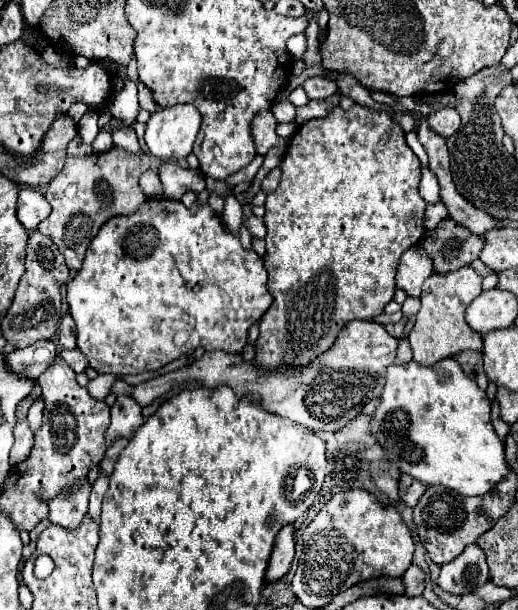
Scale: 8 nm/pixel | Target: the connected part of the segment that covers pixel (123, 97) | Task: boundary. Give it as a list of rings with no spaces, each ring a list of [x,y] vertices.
[[[126,80],[124,88],[118,94],[112,94],[108,100],[106,110],[114,116],[126,122],[126,126],[130,126],[136,120],[138,114],[138,98],[136,98],[136,82],[134,80]]]

